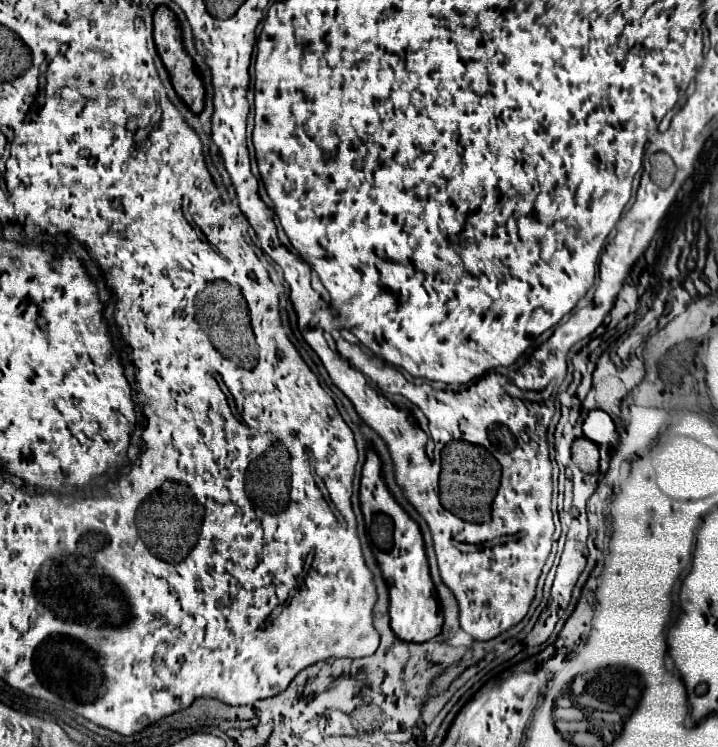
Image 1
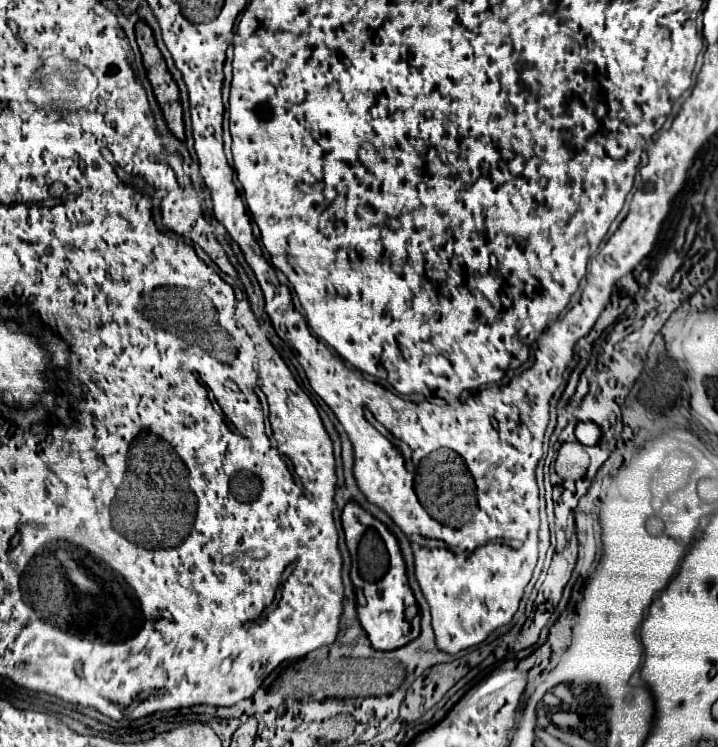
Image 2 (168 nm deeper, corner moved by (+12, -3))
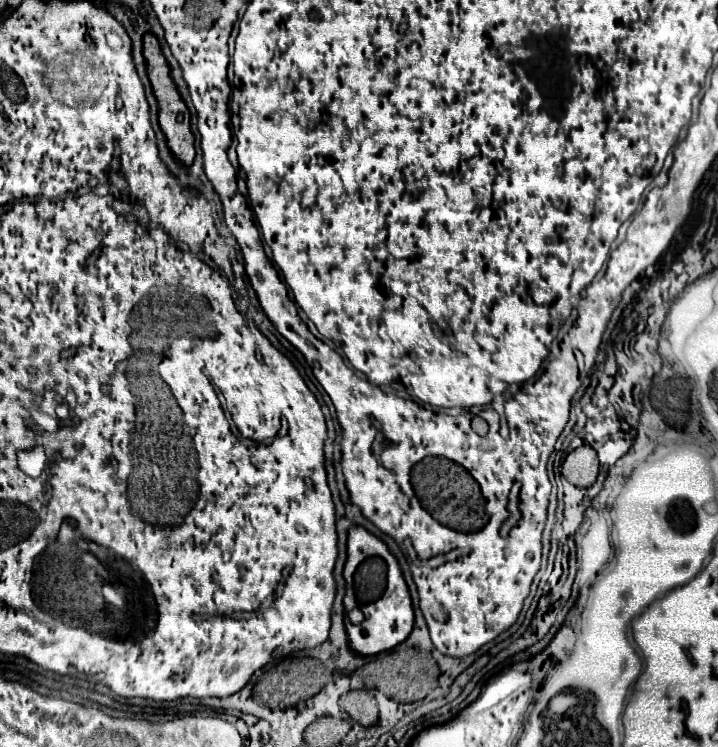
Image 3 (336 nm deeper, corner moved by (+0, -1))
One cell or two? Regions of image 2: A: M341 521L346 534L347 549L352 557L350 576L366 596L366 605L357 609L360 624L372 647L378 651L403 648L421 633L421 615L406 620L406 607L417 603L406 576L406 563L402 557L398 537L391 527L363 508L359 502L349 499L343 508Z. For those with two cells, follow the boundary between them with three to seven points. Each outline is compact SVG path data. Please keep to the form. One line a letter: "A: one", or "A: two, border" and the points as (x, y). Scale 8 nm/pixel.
A: one

